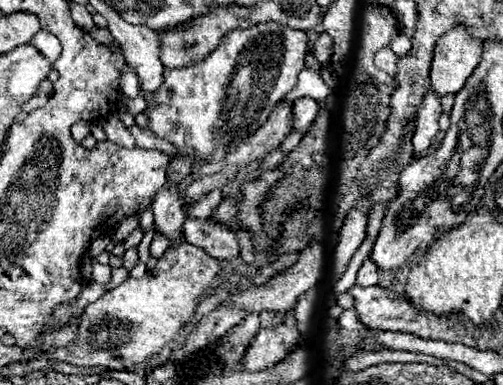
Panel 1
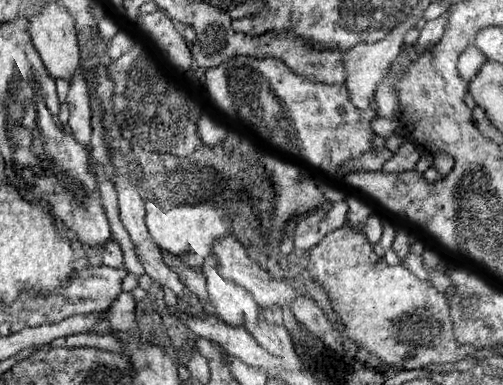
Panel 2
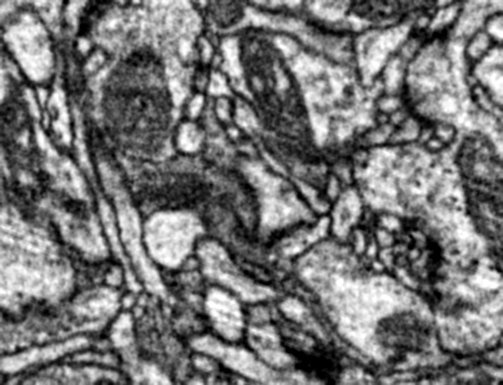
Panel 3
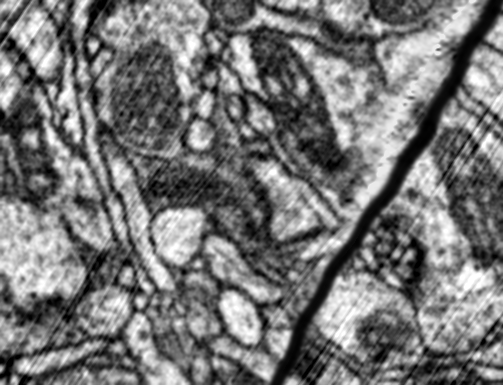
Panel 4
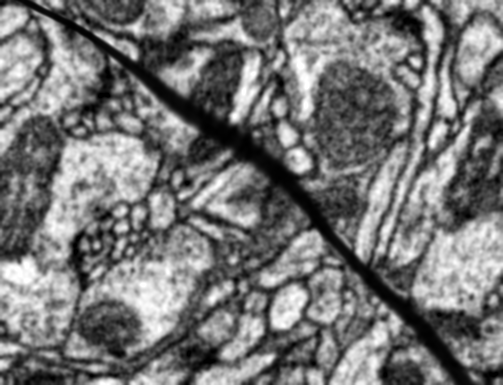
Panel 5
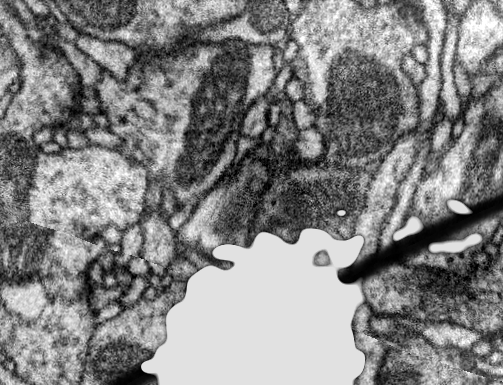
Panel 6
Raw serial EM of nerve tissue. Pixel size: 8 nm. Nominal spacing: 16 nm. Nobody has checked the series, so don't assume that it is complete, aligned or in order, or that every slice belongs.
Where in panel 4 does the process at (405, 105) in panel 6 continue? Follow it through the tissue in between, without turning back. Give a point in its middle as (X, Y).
(144, 98)

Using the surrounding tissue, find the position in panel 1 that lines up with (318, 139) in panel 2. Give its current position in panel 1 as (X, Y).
(196, 122)

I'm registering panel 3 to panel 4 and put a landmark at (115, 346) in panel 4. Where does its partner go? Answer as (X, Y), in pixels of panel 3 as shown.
(97, 344)

